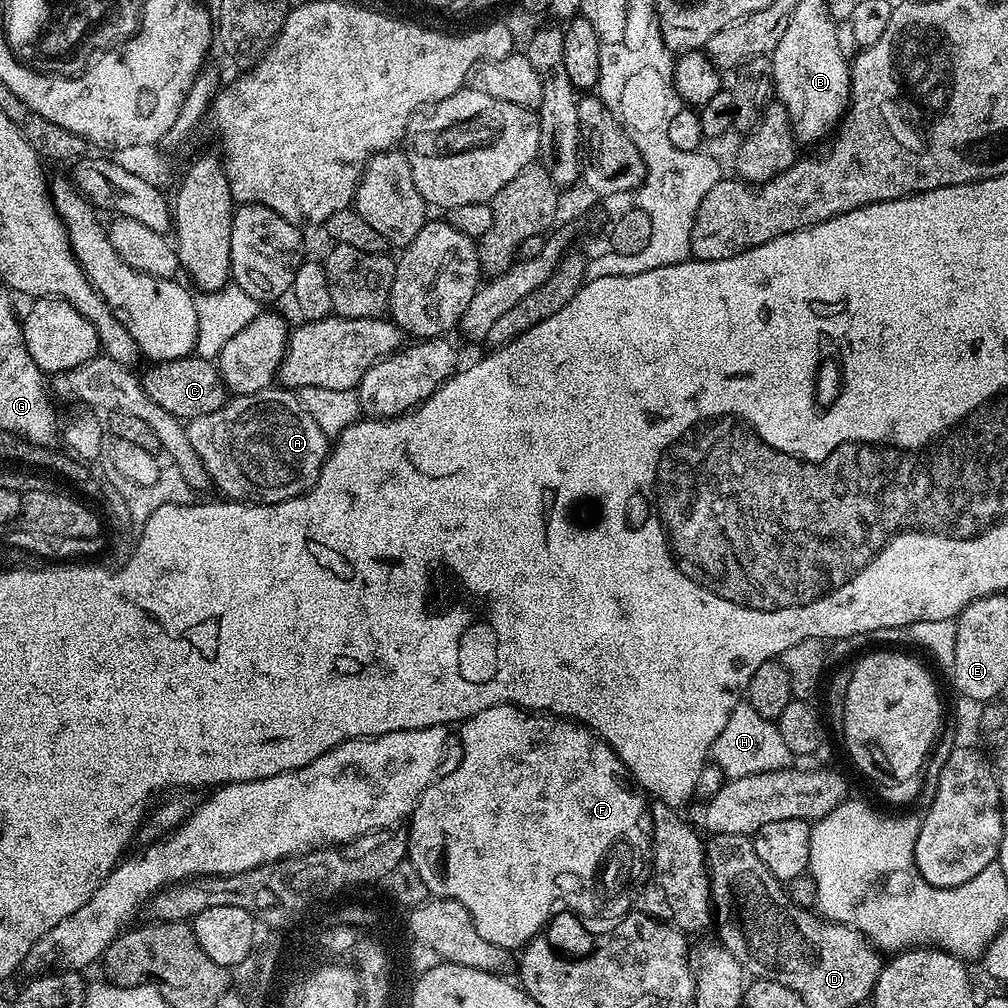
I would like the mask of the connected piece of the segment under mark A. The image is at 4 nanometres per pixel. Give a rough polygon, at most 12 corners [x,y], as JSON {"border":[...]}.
{"border":[[283,386],[187,421],[229,500],[316,485],[329,437]]}

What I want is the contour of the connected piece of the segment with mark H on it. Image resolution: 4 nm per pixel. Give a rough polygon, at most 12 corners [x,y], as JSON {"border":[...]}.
{"border":[[734,706],[712,744],[725,777],[787,769],[780,725]]}

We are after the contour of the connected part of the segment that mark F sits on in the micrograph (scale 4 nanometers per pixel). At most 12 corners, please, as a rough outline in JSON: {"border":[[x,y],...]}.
{"border":[[495,704],[407,859],[520,950],[646,812],[574,720]]}

